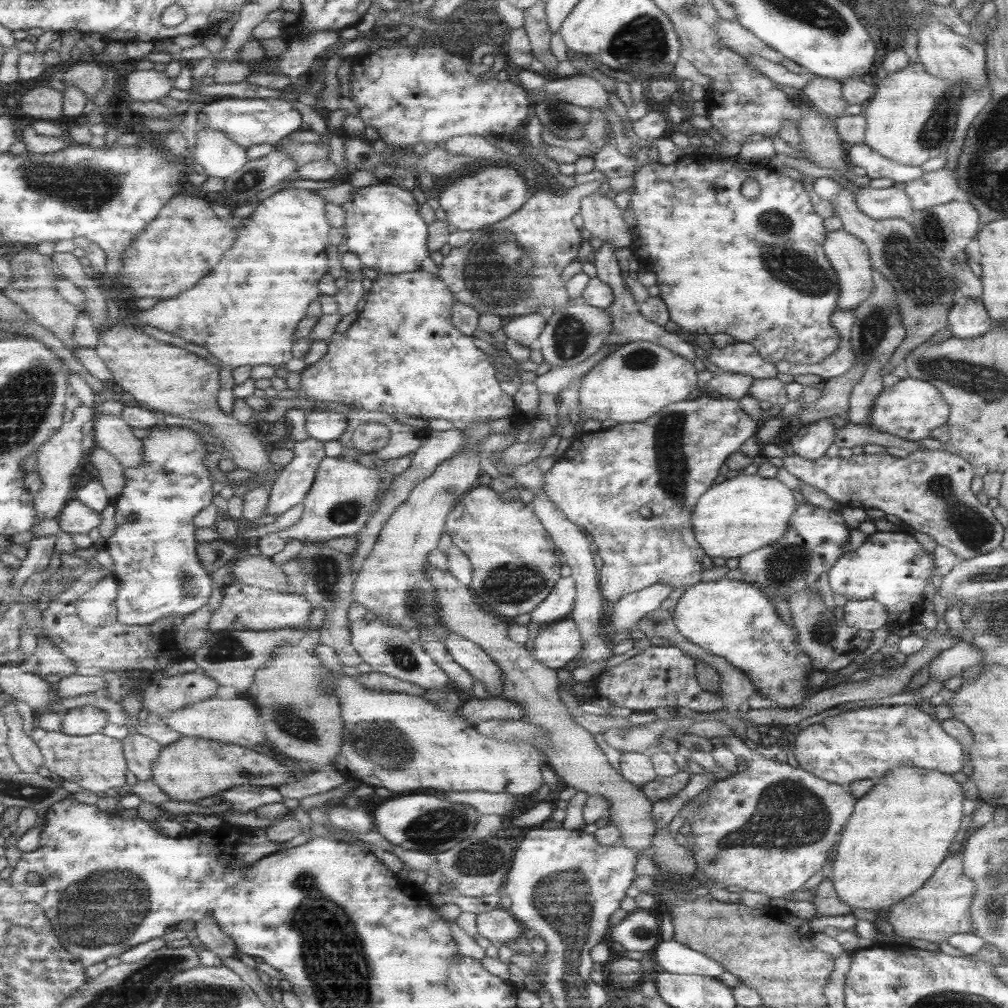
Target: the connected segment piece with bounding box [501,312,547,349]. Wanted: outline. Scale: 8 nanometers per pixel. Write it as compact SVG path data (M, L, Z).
M528 313L524 316L512 318L505 326L502 326L503 332L507 338L520 342L522 346L532 349L536 346L536 340L540 336L544 327L546 327L547 319L540 313Z

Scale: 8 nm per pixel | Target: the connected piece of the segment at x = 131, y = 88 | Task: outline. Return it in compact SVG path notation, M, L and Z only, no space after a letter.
M158 70L135 71L127 79L127 92L134 101L148 102L175 95L174 79Z

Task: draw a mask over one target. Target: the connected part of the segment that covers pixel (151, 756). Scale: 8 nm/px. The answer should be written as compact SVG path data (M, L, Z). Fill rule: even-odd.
M136 733L125 739L125 755L131 768L131 772L139 781L147 781L153 778L154 763L161 755L165 746L149 736Z

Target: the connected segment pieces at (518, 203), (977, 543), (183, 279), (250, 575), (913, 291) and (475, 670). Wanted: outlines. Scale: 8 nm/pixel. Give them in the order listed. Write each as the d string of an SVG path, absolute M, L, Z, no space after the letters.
M483 165L476 168L476 173L456 181L456 184L436 188L436 196L447 213L449 223L455 230L466 232L475 232L515 214L527 202L526 194L528 184L516 170Z
M944 450L914 451L905 458L895 457L889 453L851 455L849 458L826 456L817 461L806 460L798 455L787 458L784 468L801 480L802 483L825 492L832 500L865 510L878 508L886 515L894 515L902 523L911 526L916 533L927 534L939 546L948 548L961 561L970 560L979 555L998 549L1004 539L1005 528L997 522L993 510L988 505L982 505L972 493L970 484L975 474L975 468L967 460Z
M187 189L167 203L158 220L136 236L132 248L124 252L119 280L133 289L135 298L161 298L179 296L210 276L239 240L239 229L232 221L224 221L212 208L211 197L194 196Z
M248 555L231 564L230 568L236 582L278 593L290 591L288 573L276 566L272 557Z
M842 190L834 195L833 214L842 220L842 229L863 241L869 250L873 270L887 278L899 296L897 303L907 335L883 366L881 374L886 376L895 366L903 365L908 354L946 327L946 316L958 294L952 271L941 268L938 259L917 239L909 220L878 220L864 214L857 207L855 193L850 190Z
M454 632L449 633L444 642L456 662L470 671L480 684L484 684L492 698L500 697L505 692L503 670L475 642Z

